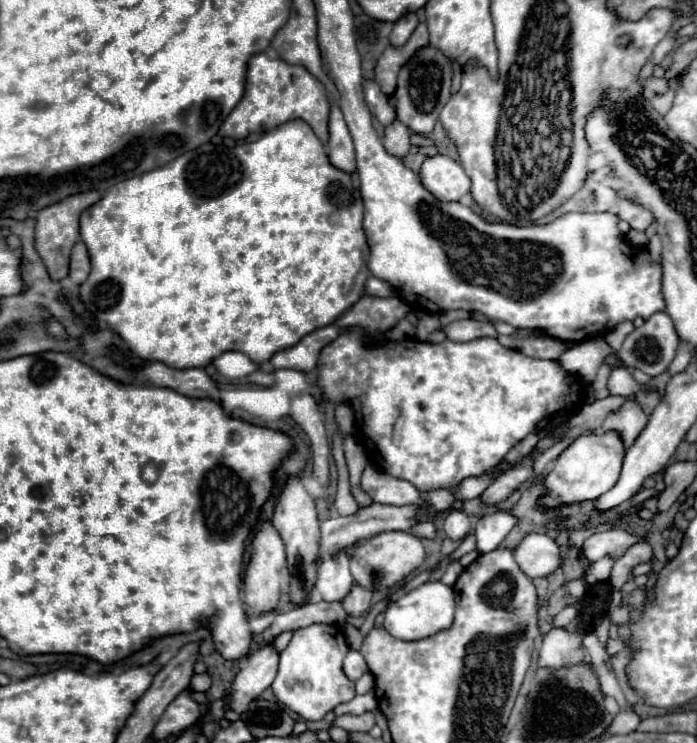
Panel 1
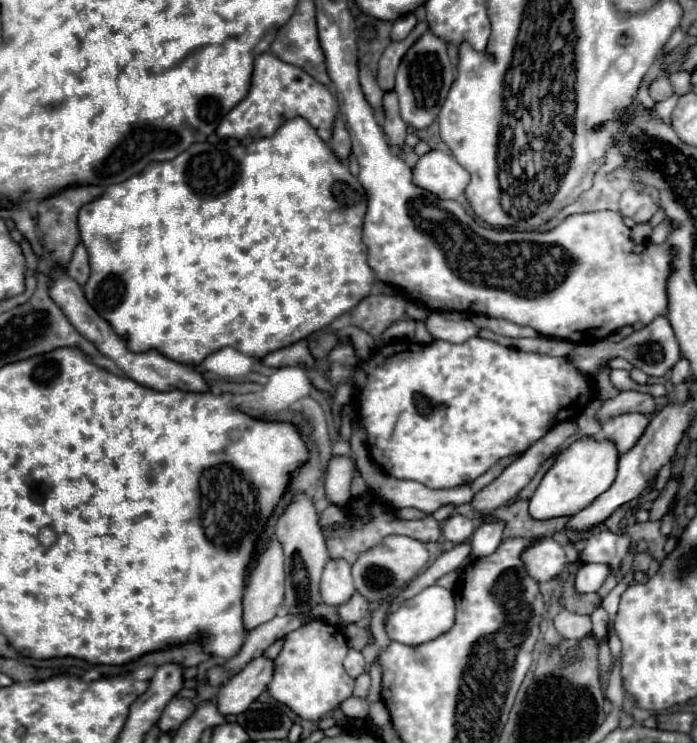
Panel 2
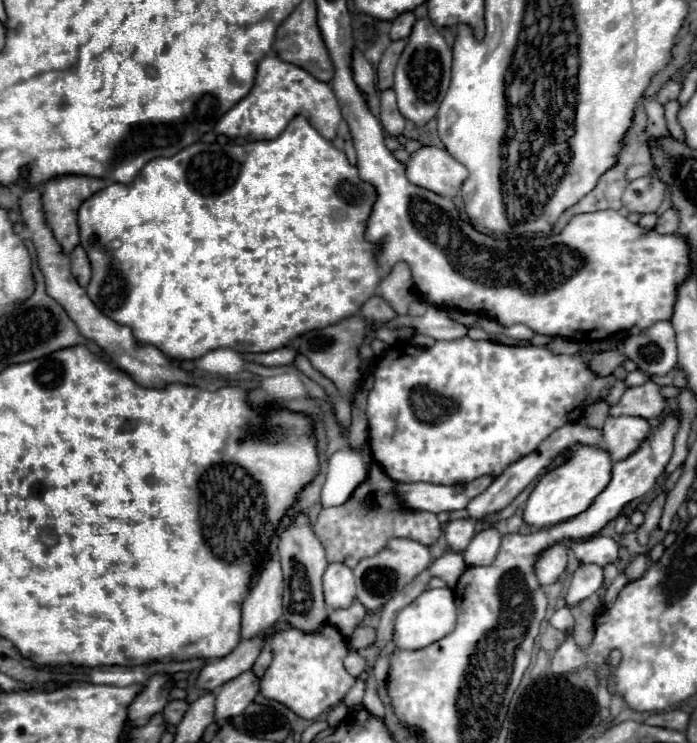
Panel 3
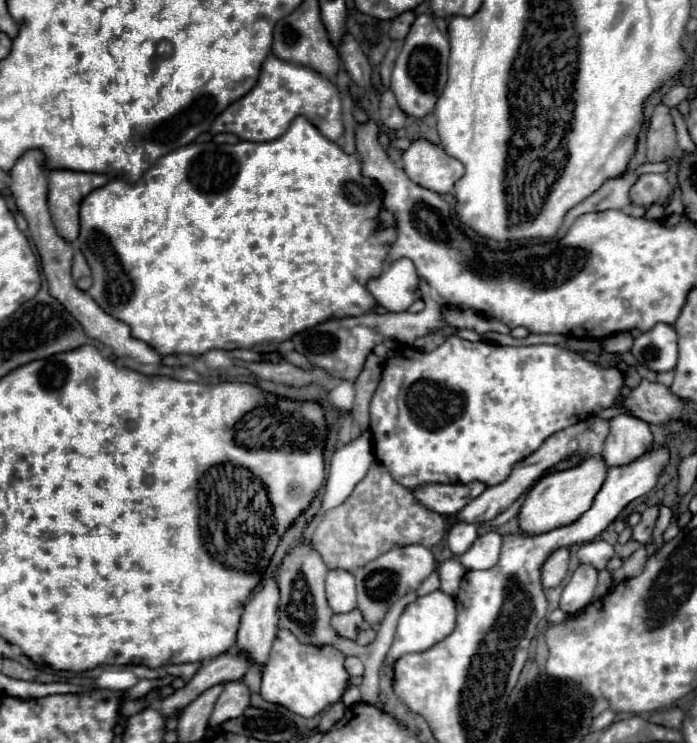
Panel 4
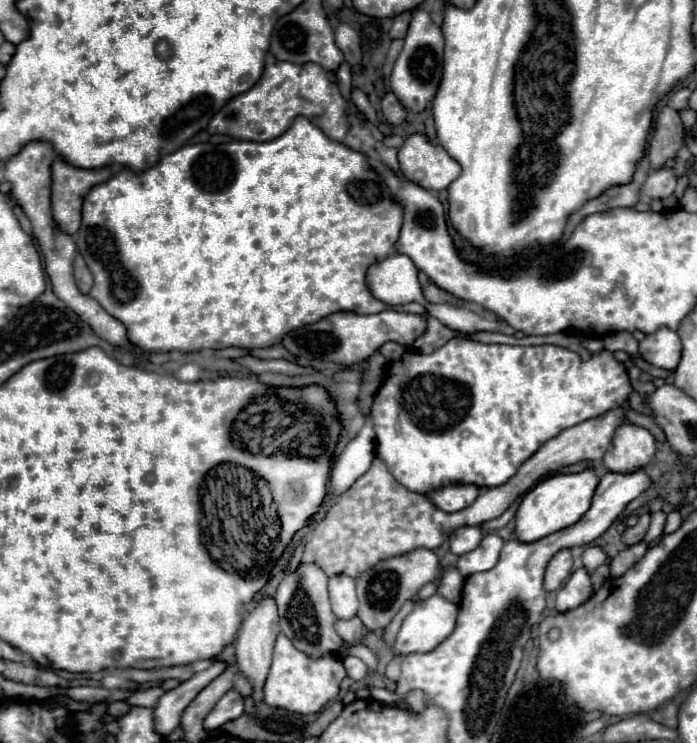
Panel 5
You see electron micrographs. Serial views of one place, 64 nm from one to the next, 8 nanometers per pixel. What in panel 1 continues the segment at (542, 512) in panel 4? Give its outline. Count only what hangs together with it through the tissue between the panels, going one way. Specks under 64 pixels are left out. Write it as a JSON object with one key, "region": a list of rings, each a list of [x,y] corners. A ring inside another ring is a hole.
{"region":[[[592,432],[576,438],[554,462],[554,468],[544,480],[544,496],[540,504],[544,508],[554,508],[568,502],[582,502],[582,500],[596,500],[604,492],[608,492],[616,480],[620,478],[620,464],[624,460],[626,446],[620,440],[618,432]]]}

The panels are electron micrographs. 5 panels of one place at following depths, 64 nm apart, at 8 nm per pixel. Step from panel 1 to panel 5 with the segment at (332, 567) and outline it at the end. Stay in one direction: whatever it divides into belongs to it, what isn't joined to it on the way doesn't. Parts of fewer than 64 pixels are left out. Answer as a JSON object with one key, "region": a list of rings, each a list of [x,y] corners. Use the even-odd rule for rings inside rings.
{"region":[[[336,574],[328,578],[328,594],[332,602],[332,612],[336,618],[352,618],[358,610],[356,582],[346,574]]]}

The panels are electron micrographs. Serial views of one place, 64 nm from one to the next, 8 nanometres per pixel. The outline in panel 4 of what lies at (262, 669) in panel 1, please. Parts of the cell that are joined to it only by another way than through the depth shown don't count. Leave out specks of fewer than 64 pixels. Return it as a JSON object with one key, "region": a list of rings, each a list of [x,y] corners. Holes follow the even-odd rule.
{"region":[[[242,680],[226,682],[224,692],[216,700],[216,706],[214,706],[214,712],[210,718],[210,726],[220,726],[222,722],[226,722],[230,718],[242,716],[242,712],[248,708],[248,704],[250,704],[250,688]]]}

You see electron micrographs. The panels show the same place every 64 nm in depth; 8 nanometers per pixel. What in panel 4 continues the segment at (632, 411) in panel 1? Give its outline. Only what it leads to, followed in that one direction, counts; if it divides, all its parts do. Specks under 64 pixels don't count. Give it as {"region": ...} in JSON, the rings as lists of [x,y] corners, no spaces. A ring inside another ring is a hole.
{"region":[[[620,414],[610,418],[610,432],[604,442],[604,460],[608,466],[622,466],[652,448],[650,426],[634,416]]]}

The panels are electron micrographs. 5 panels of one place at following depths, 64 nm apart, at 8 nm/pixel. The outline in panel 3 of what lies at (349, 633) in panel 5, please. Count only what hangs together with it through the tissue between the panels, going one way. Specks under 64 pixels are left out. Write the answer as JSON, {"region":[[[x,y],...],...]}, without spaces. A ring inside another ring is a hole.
{"region":[[[354,600],[352,606],[348,606],[348,608],[332,610],[328,622],[330,622],[332,626],[336,626],[344,636],[350,636],[352,630],[354,630],[354,628],[364,620],[366,614],[368,614],[366,608],[364,608],[358,600]]]}

